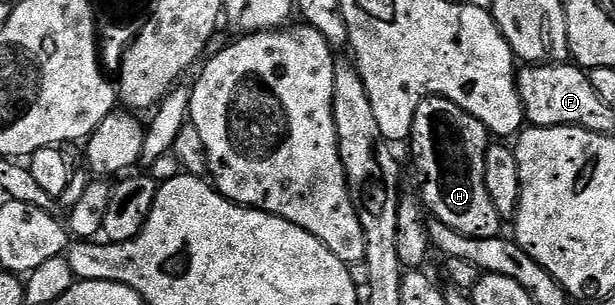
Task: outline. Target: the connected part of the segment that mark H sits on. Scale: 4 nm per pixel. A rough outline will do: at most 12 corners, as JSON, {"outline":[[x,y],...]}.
{"outline":[[424,99],[410,136],[419,198],[466,237],[500,235],[490,132]]}

